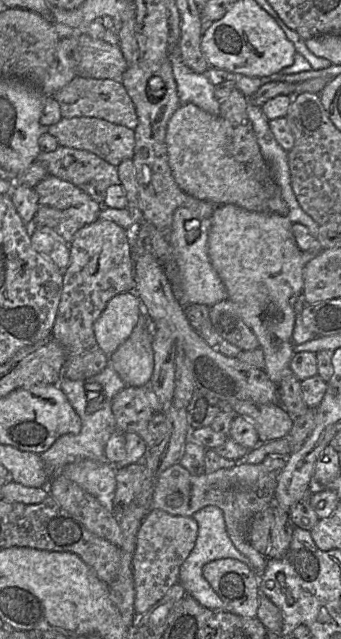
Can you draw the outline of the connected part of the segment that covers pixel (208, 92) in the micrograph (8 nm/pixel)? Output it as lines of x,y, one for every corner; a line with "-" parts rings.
178,46
171,49
169,59
181,103
193,103
212,115
220,116
221,102
215,98
215,85
206,74
196,73
187,67
181,59

